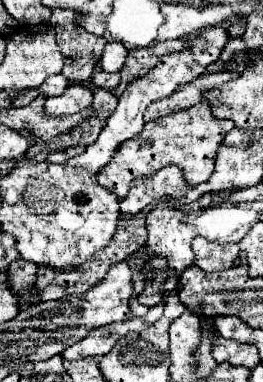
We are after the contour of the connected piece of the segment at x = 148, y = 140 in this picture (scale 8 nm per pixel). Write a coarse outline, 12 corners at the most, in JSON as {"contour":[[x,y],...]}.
{"contour":[[210,105],[150,121],[116,149],[98,183],[126,199],[134,179],[182,169],[196,187],[214,173],[234,123]]}

